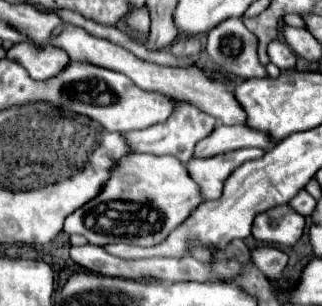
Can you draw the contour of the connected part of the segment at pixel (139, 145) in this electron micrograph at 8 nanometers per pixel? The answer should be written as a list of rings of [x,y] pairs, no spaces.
[[[177,102],[177,110],[173,112],[173,116],[163,122],[163,124],[155,124],[151,128],[145,128],[145,130],[139,130],[139,132],[127,132],[125,138],[129,142],[129,146],[133,146],[135,152],[149,152],[149,154],[157,154],[157,156],[163,156],[163,154],[171,154],[171,156],[177,156],[183,164],[187,164],[191,158],[193,158],[193,150],[195,150],[195,144],[203,138],[207,138],[217,120],[211,118],[209,114],[203,114],[201,110],[197,110],[195,106],[189,106],[185,102]]]

